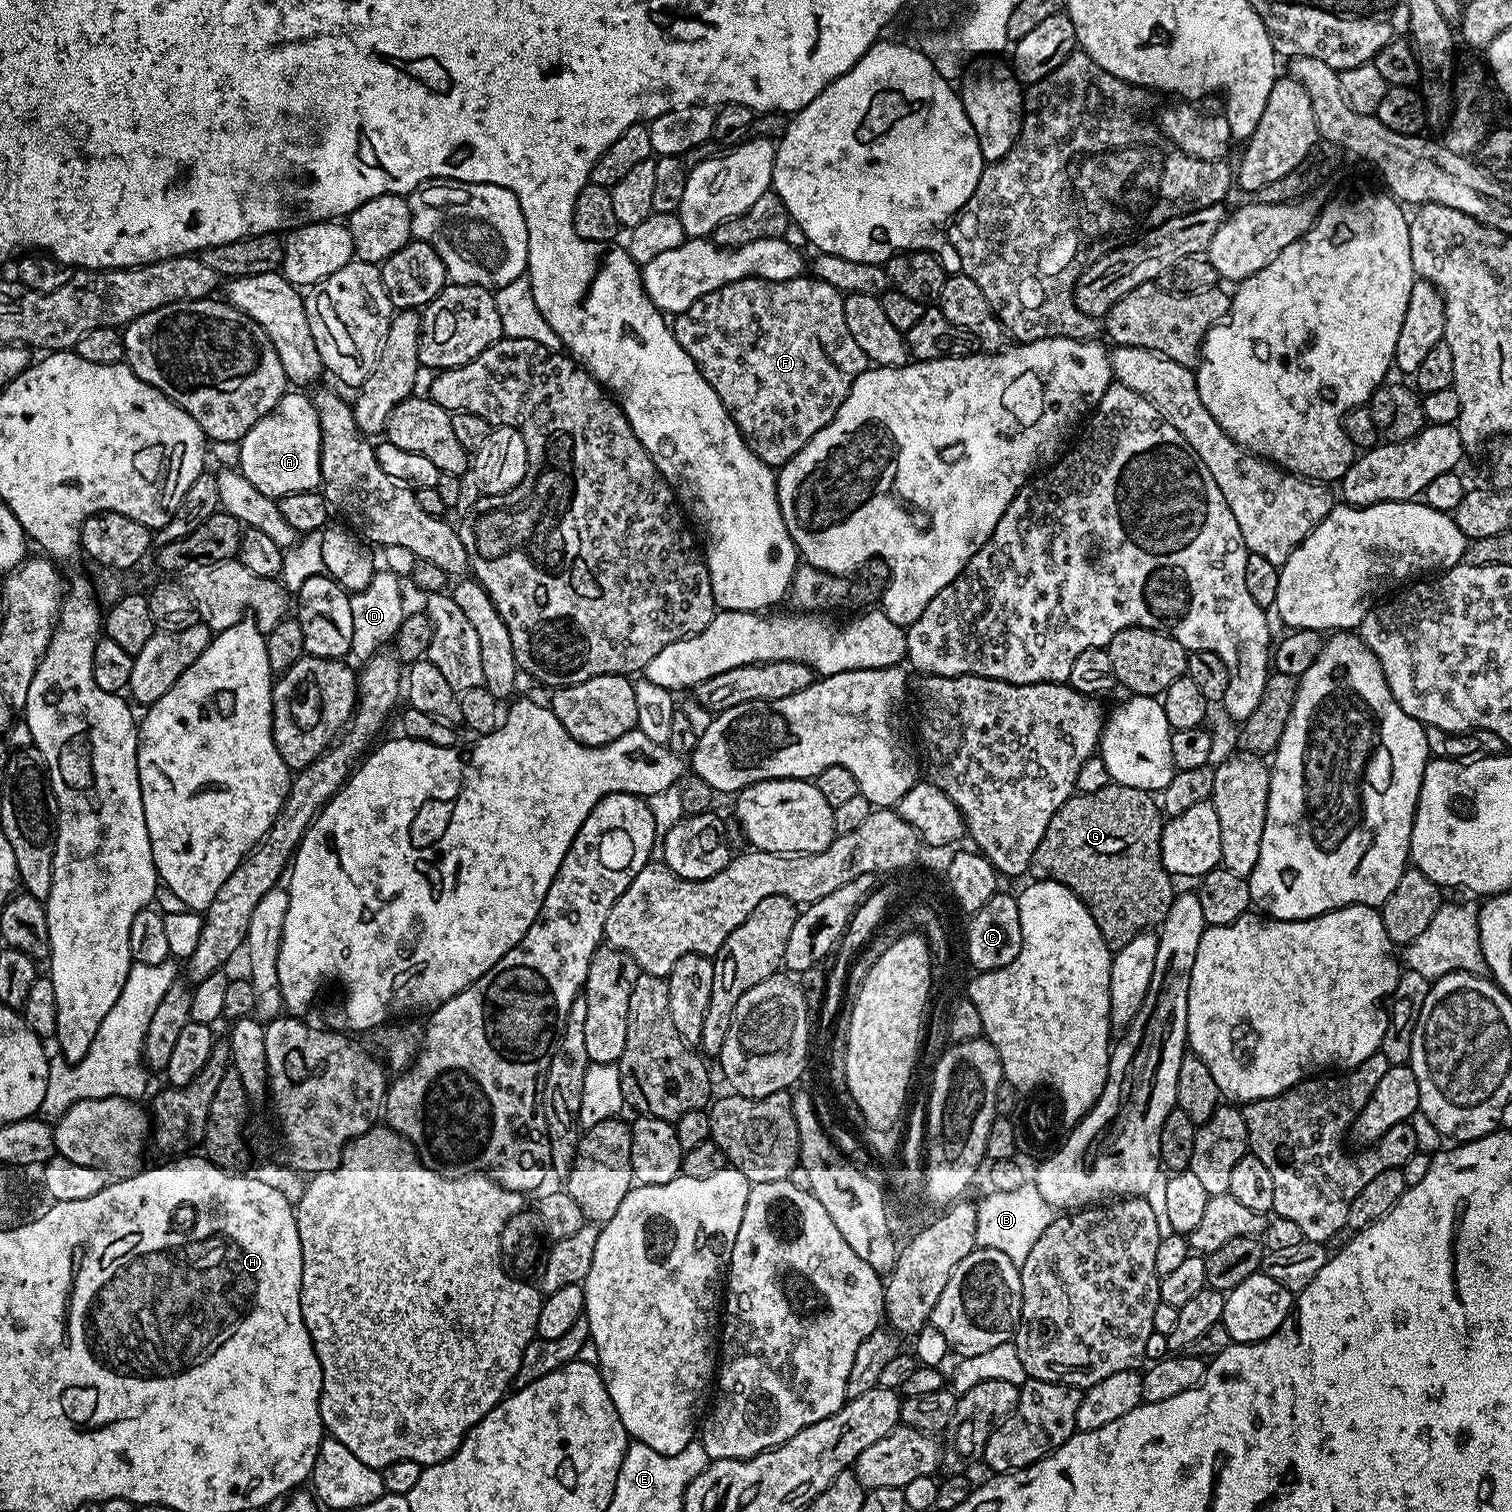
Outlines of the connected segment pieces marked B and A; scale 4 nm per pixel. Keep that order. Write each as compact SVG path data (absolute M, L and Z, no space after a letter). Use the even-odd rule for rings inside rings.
M1026 1180L1022 1186L1016 1187L1012 1191L989 1191L982 1201L977 1201L976 1222L975 1222L975 1242L977 1247L1002 1250L1017 1267L1024 1264L1026 1258L1033 1249L1034 1242L1038 1241L1046 1229L1052 1224L1054 1210L1049 1203L1042 1199L1036 1192L1036 1183Z
M288 390L261 420L247 432L239 444L241 462L238 471L263 496L279 498L310 492L321 487L320 447L322 430L318 422L316 405L313 399L303 396L303 391Z

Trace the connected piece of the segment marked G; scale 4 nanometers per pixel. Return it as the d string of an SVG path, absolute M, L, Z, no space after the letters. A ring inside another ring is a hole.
M1111 782L1102 790L1074 794L1050 818L1050 826L1046 826L1046 834L1038 842L1038 850L1034 850L1028 867L1032 874L1041 868L1045 877L1069 888L1088 907L1102 938L1113 950L1126 946L1139 932L1159 925L1174 902L1173 877L1160 861L1160 836L1164 832L1162 808L1152 800L1155 799L1151 792Z

